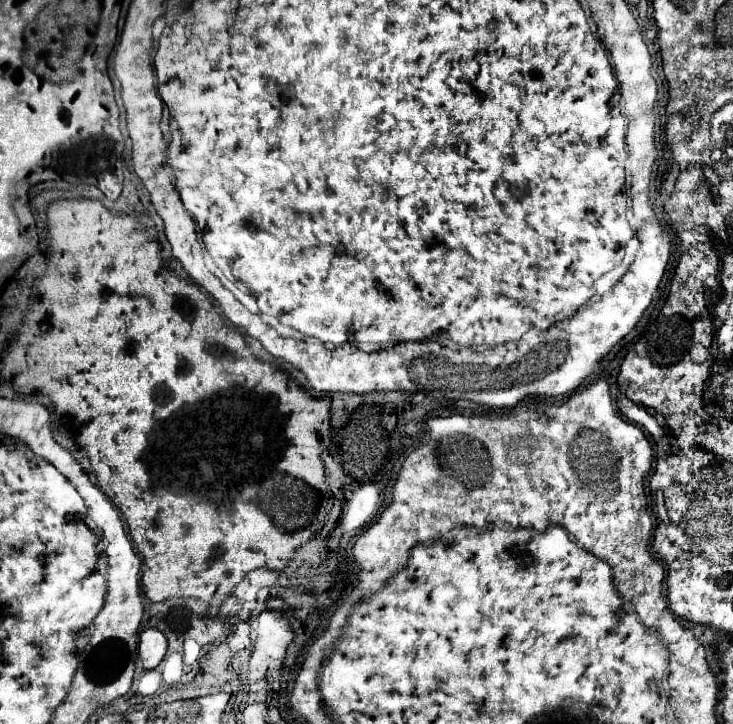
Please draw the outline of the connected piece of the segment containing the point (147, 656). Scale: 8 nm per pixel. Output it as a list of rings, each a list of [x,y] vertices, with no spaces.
[[[147,628],[139,634],[139,658],[145,670],[155,668],[163,660],[165,652],[167,652],[167,638],[159,630]]]

